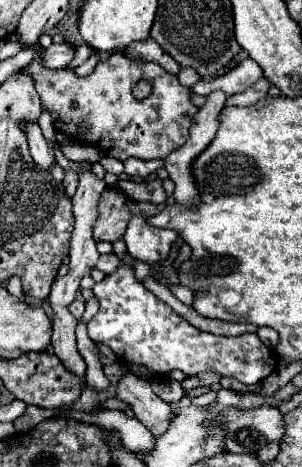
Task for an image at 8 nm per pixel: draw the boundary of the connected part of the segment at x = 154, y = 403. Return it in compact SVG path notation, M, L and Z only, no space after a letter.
M123 374L117 382L117 400L131 406L137 420L141 420L153 436L159 436L169 426L171 406L153 394L151 382L133 374Z

